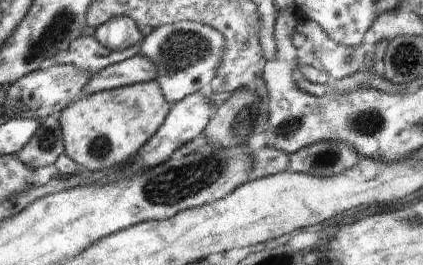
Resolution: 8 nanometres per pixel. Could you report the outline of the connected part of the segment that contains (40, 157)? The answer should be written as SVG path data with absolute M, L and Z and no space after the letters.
M61 112L42 118L37 133L28 145L17 154L17 158L30 168L36 169L55 163L56 158L65 151L63 133L59 124Z

